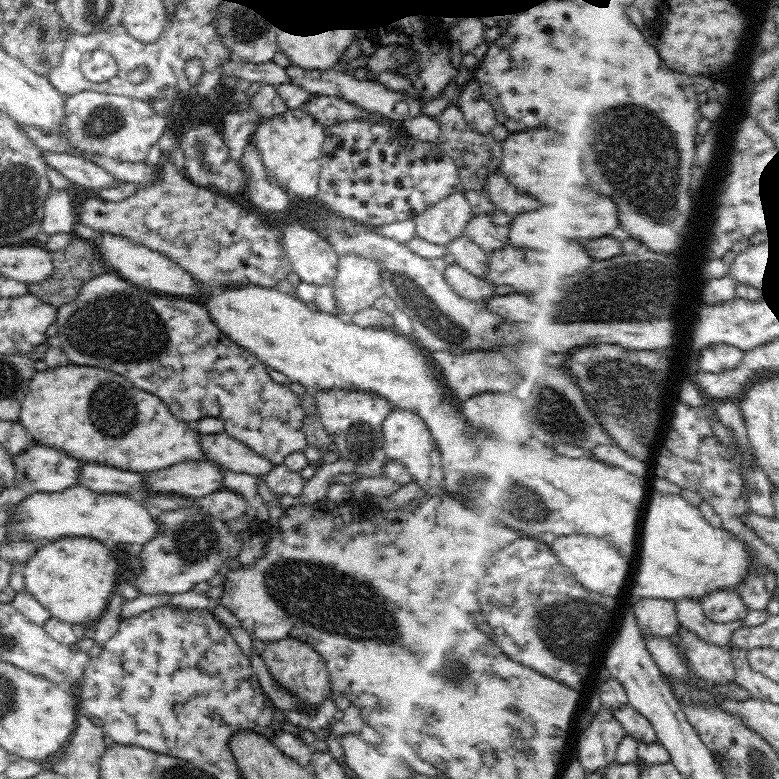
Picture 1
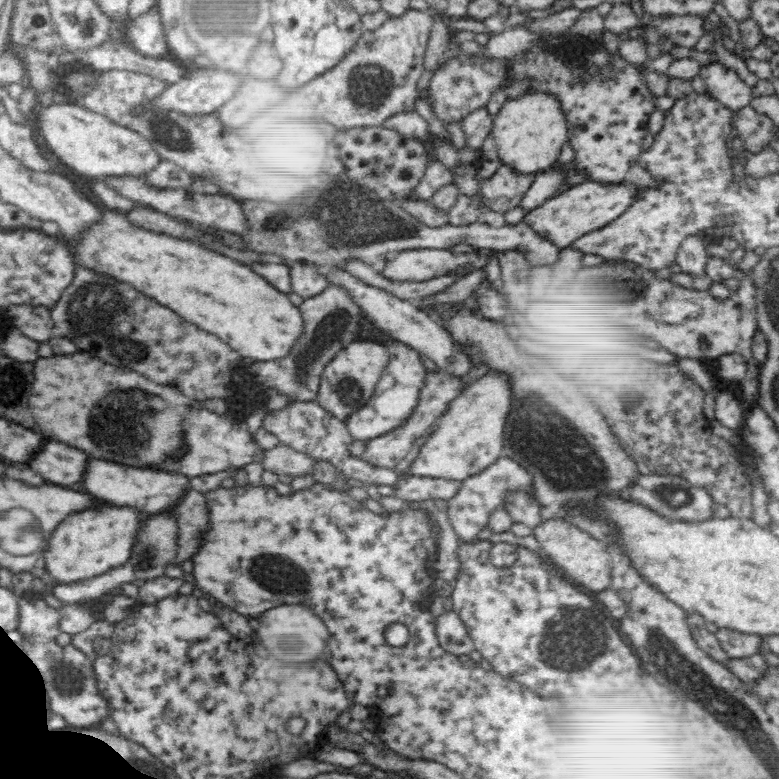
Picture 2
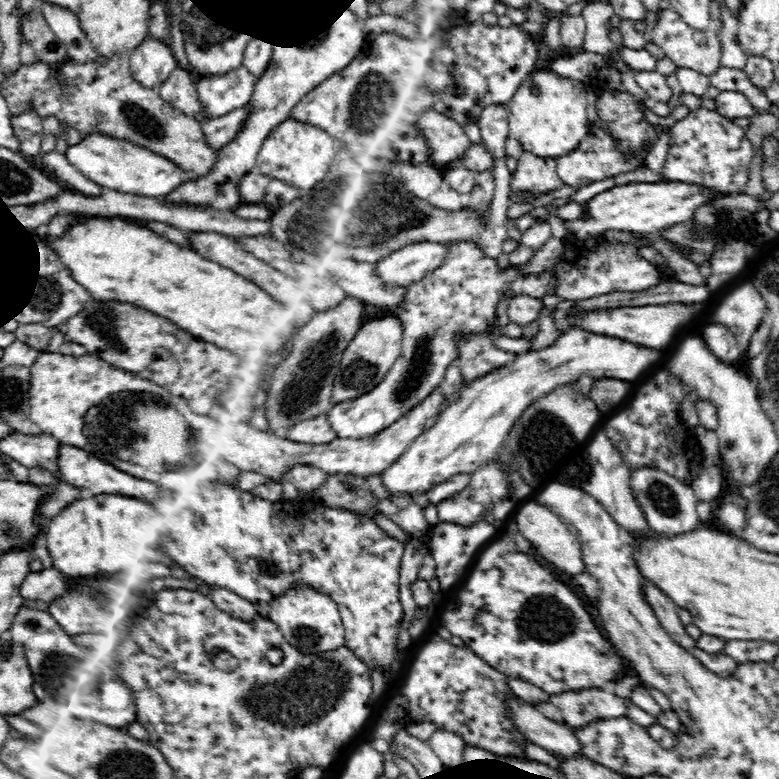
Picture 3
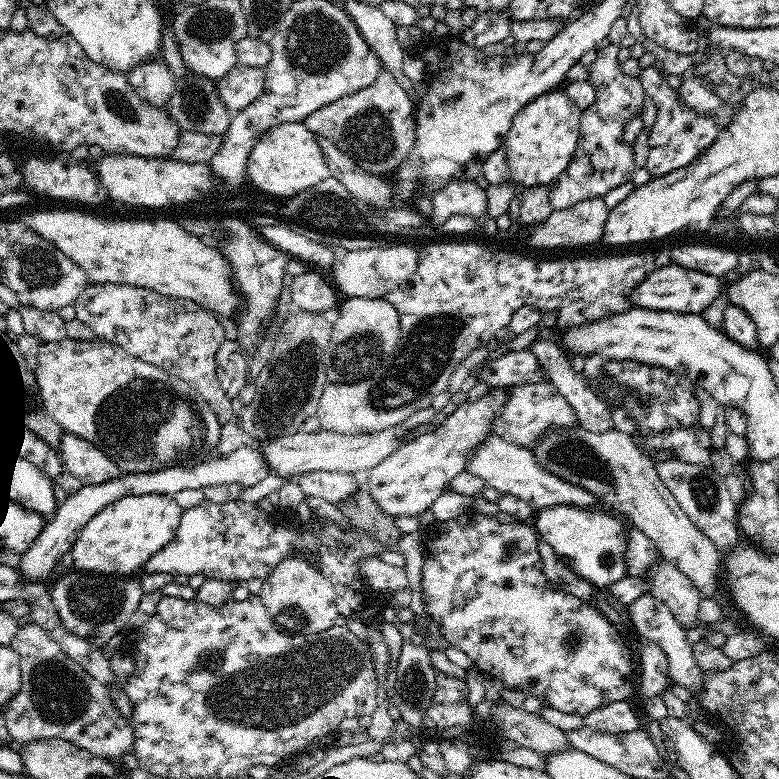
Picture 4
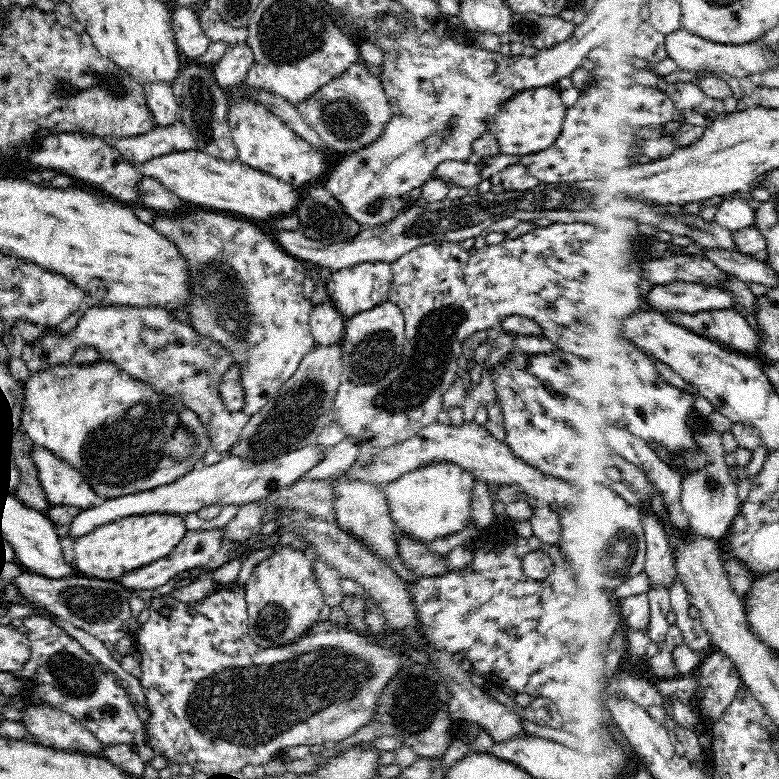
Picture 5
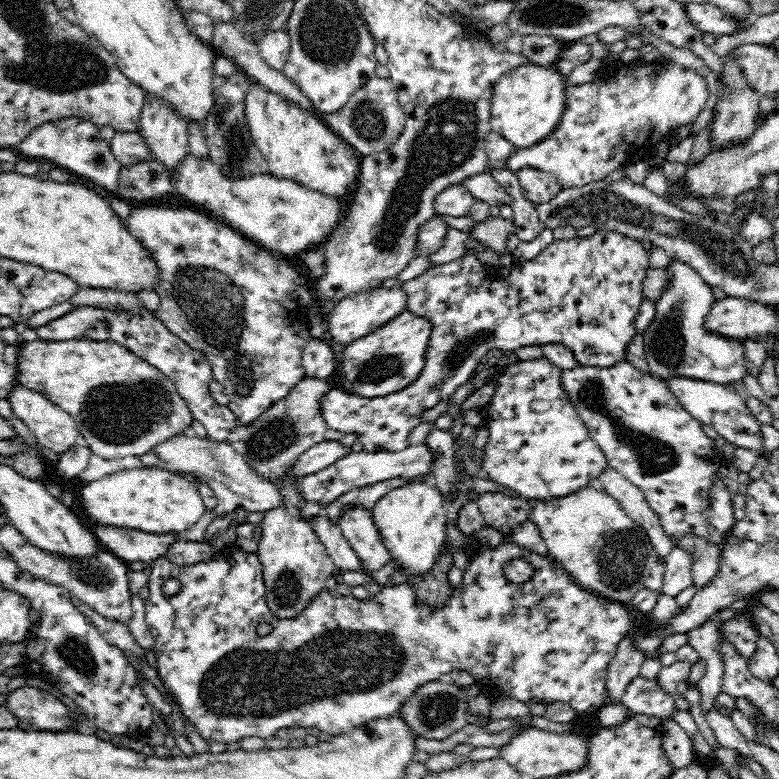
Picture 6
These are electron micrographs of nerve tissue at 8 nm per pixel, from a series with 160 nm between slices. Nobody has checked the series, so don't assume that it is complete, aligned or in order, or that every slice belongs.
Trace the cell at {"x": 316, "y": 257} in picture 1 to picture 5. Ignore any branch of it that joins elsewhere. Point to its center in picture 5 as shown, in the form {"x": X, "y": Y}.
{"x": 328, "y": 327}

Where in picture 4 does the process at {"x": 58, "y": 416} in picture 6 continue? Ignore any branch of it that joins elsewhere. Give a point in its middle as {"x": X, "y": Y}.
{"x": 80, "y": 457}

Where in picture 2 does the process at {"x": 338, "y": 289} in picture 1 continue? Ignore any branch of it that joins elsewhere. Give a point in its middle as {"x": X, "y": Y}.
{"x": 330, "y": 320}

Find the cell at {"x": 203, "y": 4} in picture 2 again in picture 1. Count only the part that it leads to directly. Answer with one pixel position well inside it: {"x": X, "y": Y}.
{"x": 247, "y": 24}

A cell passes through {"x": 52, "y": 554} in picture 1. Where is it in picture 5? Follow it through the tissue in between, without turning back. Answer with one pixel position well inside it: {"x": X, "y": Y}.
{"x": 116, "y": 548}

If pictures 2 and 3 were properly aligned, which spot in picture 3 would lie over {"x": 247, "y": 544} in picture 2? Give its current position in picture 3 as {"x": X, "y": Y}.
{"x": 247, "y": 542}

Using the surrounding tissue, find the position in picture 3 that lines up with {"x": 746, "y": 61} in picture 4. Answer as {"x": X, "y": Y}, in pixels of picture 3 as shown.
{"x": 769, "y": 89}

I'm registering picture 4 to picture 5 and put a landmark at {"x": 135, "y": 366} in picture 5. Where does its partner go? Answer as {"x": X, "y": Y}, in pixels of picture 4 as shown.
{"x": 136, "y": 342}

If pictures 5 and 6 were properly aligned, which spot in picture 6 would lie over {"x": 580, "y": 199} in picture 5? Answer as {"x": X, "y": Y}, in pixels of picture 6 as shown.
{"x": 596, "y": 202}

